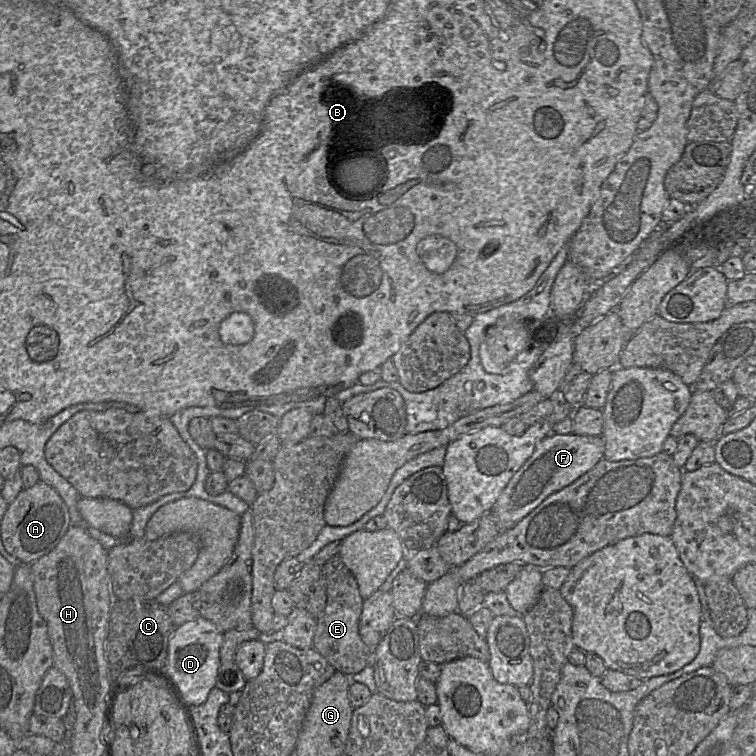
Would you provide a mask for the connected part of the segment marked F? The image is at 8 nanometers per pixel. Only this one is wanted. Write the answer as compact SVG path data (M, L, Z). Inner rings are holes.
M546 436L533 454L510 479L491 511L501 531L514 527L538 507L548 496L570 485L604 458L605 441L601 436Z

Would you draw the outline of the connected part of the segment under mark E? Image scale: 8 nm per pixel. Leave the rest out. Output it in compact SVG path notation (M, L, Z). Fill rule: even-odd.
M340 555L332 557L324 566L326 579L326 607L317 619L312 648L315 649L337 672L353 676L371 664L371 651L359 634L359 622L364 599L360 595L355 577L345 566Z

